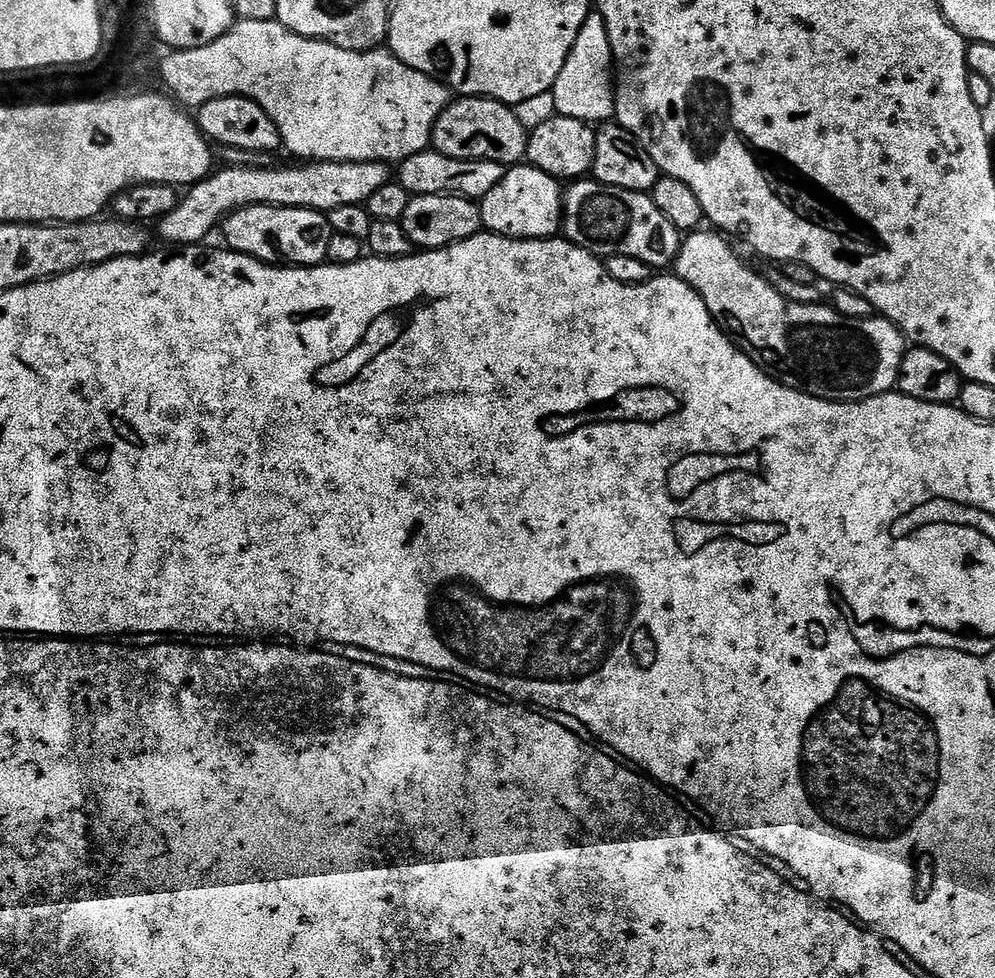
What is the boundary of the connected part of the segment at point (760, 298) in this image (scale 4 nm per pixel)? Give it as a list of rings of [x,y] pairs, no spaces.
[[[704,231],[687,233],[681,239],[680,252],[674,265],[675,275],[689,284],[698,294],[698,298],[702,298],[702,302],[706,302],[706,310],[710,310],[710,314],[732,343],[769,376],[788,388],[796,388],[811,396],[845,402],[880,396],[883,392],[893,391],[897,387],[906,341],[895,324],[891,324],[879,314],[866,318],[846,318],[824,302],[799,304],[787,300],[781,292],[776,291],[767,275],[759,276],[754,269],[748,268],[747,262],[727,244],[729,241],[719,231]]]

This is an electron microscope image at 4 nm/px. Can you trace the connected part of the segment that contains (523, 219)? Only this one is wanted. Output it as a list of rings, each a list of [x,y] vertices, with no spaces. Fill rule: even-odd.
[[[521,162],[509,167],[504,180],[479,201],[481,225],[495,236],[509,236],[512,240],[553,239],[564,222],[564,194],[561,181]]]

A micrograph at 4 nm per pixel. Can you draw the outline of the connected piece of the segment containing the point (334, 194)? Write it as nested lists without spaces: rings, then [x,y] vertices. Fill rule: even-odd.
[[[318,160],[297,163],[297,168],[241,168],[224,166],[213,171],[205,180],[191,185],[177,199],[174,210],[158,221],[160,236],[171,246],[200,246],[211,228],[219,229],[223,221],[240,208],[255,204],[273,204],[279,208],[313,208],[327,213],[334,206],[367,205],[370,194],[390,182],[389,165],[378,162],[338,162]]]

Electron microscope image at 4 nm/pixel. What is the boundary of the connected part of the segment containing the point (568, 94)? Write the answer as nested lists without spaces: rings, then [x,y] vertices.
[[[599,10],[589,12],[586,22],[582,22],[582,30],[578,30],[578,39],[574,41],[574,50],[570,50],[570,58],[566,58],[566,66],[562,66],[562,74],[558,74],[552,93],[554,106],[561,116],[589,122],[608,122],[615,117],[616,93],[612,47],[606,22]]]

